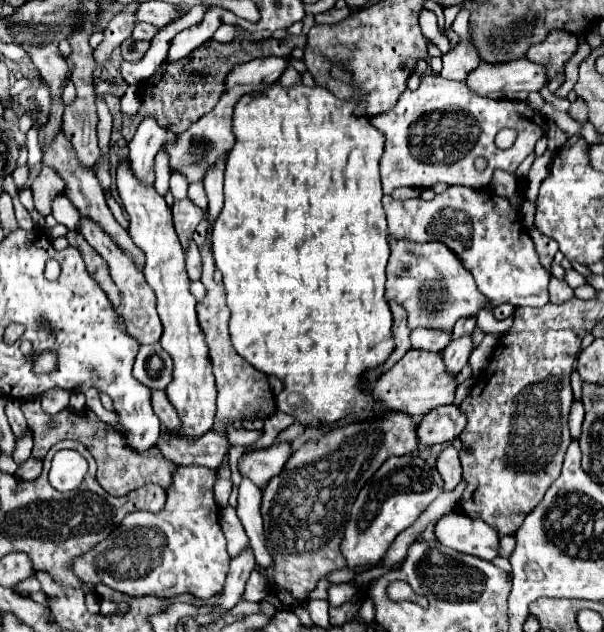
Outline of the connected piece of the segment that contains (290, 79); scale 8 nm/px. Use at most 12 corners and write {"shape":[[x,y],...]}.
{"shape":[[289,67],[279,81],[283,87],[301,85],[301,75]]}

